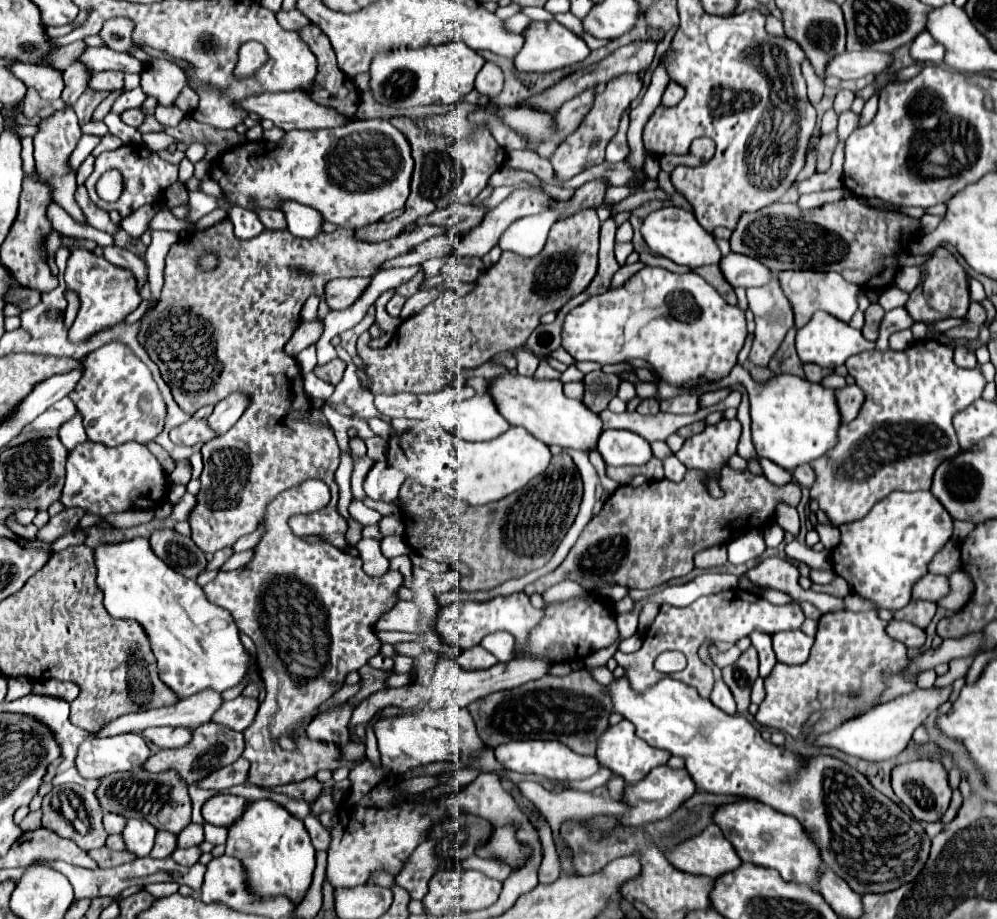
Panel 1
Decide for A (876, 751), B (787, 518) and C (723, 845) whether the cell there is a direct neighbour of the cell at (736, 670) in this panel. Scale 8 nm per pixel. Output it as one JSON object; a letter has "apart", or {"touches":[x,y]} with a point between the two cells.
{"A":"apart","B":"apart","C":"apart"}

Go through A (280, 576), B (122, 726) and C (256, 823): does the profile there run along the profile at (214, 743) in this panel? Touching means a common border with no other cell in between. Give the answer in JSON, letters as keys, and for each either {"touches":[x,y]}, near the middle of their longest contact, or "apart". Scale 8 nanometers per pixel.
{"A":{"touches":[244,744]},"B":{"touches":[201,725]},"C":"apart"}

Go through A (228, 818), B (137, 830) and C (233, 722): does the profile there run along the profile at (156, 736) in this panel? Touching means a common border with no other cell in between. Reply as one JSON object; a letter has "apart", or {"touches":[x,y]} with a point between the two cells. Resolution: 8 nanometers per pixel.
{"A":"apart","B":"apart","C":"apart"}

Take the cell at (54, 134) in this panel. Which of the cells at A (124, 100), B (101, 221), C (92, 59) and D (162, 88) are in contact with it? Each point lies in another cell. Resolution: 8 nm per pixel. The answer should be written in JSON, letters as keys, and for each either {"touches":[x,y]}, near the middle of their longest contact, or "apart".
{"A":"apart","B":{"touches":[78,205]},"C":"apart","D":"apart"}

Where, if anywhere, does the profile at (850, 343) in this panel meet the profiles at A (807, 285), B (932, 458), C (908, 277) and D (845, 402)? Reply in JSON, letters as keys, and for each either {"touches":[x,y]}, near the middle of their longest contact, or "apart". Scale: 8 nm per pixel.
{"A":{"touches":[824,311]},"B":{"touches":[859,353]},"C":"apart","D":"apart"}

